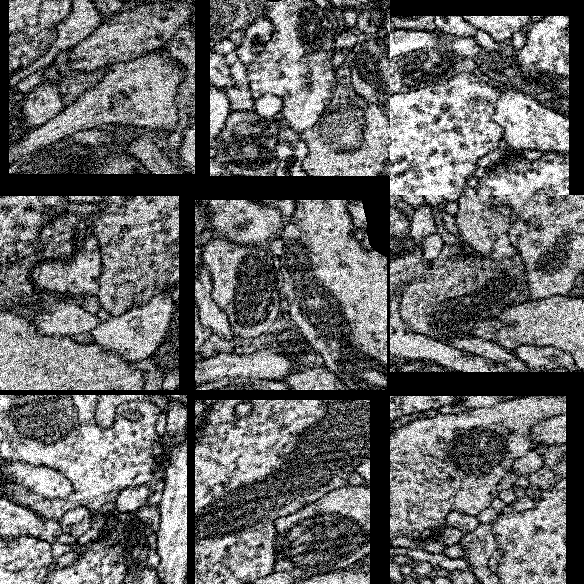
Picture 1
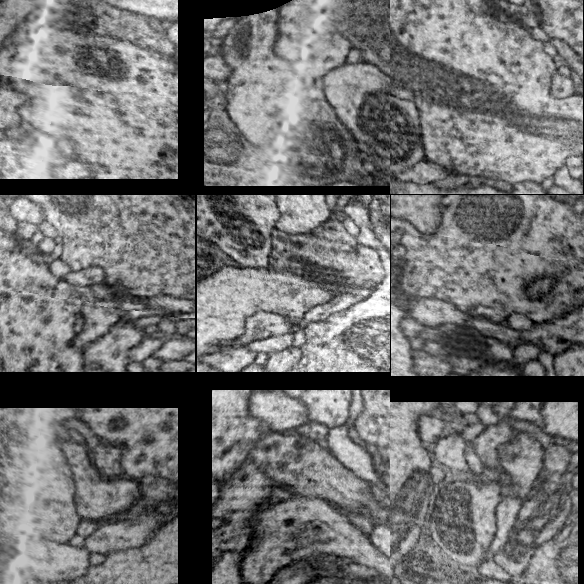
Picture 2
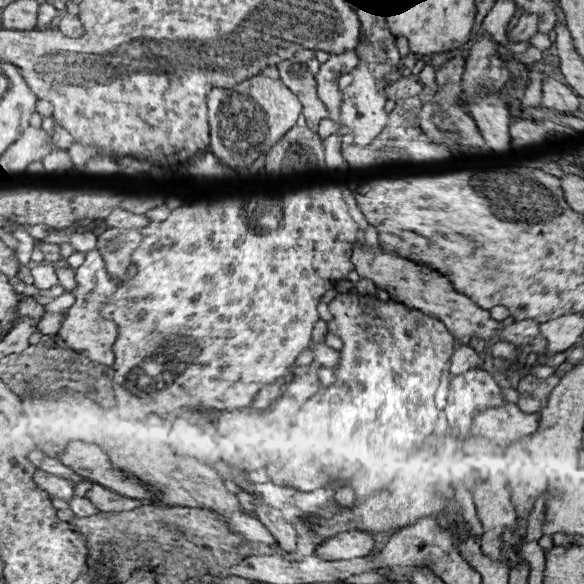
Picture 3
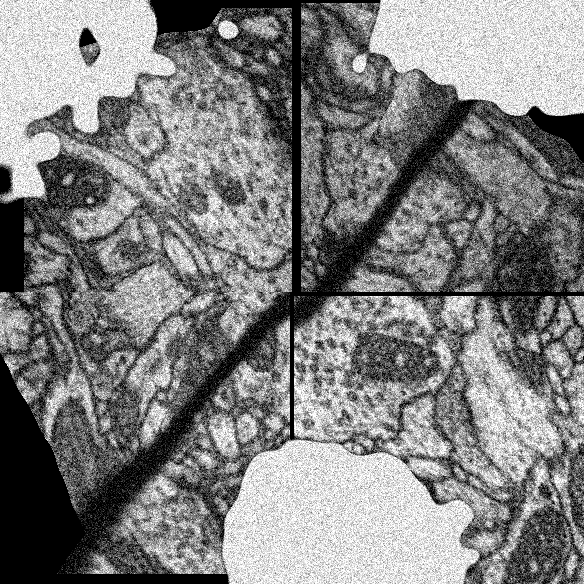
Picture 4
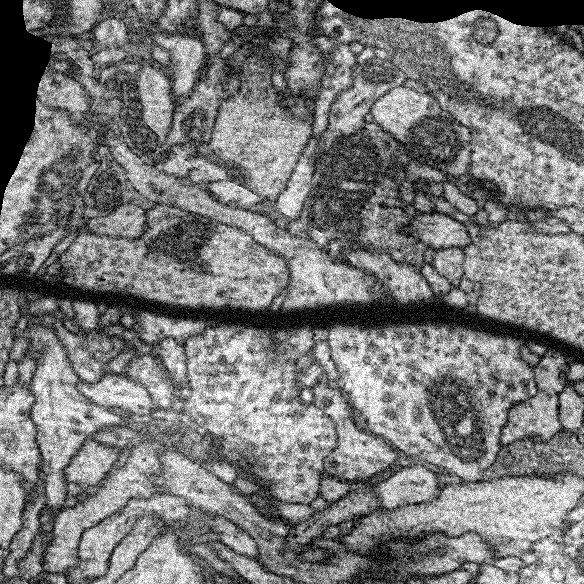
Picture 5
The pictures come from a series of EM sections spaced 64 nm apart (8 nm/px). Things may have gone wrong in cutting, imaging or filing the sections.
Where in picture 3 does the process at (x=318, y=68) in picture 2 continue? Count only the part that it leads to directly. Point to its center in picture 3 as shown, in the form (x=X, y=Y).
(x=294, y=75)

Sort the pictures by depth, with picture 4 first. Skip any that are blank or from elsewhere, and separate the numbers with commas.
4, 5, 3, 2, 1

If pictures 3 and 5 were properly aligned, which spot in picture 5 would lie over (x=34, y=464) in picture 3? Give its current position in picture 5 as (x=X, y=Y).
(x=521, y=567)

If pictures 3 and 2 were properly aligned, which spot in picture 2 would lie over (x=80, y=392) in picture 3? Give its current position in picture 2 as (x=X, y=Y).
(x=298, y=263)

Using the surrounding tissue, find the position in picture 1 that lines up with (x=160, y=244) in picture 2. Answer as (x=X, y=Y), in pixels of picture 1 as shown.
(x=394, y=490)

